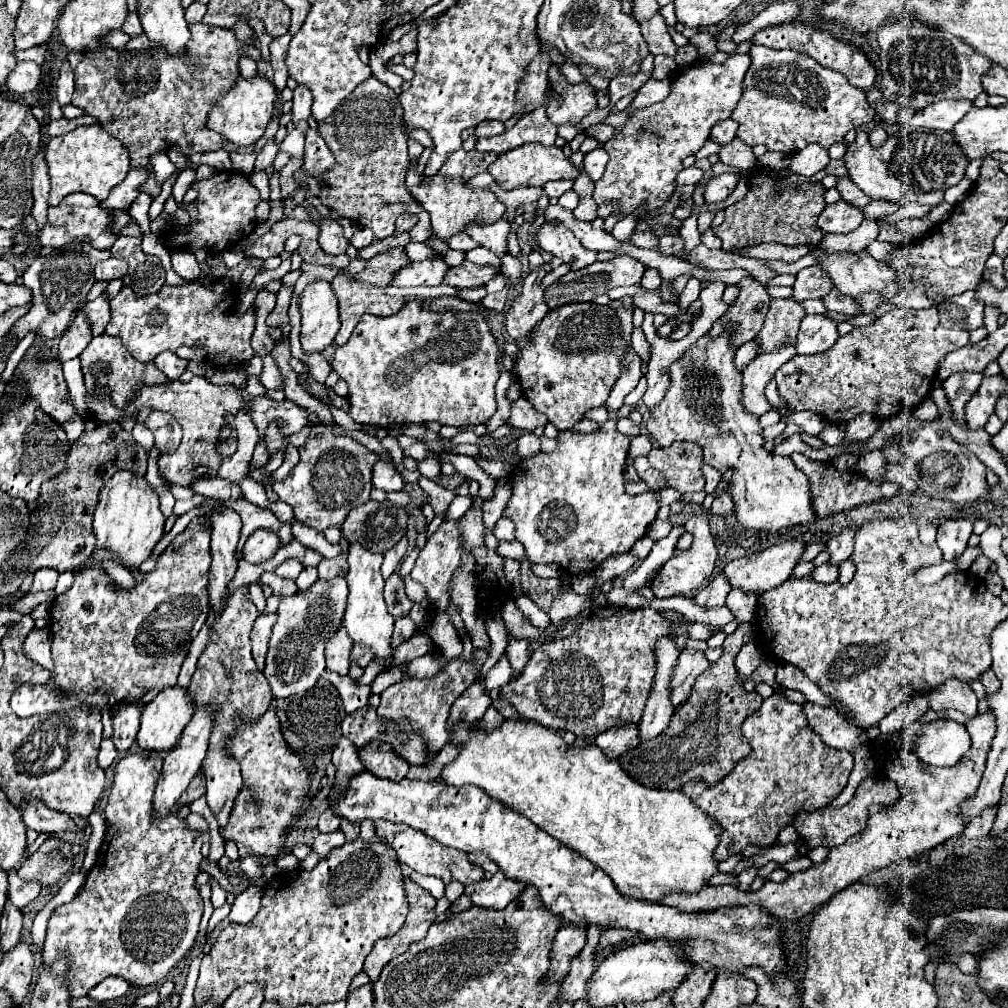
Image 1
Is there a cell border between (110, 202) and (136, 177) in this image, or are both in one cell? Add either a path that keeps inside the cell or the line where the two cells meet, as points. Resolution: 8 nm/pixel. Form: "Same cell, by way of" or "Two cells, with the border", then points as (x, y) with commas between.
Same cell, by way of (123, 189)

